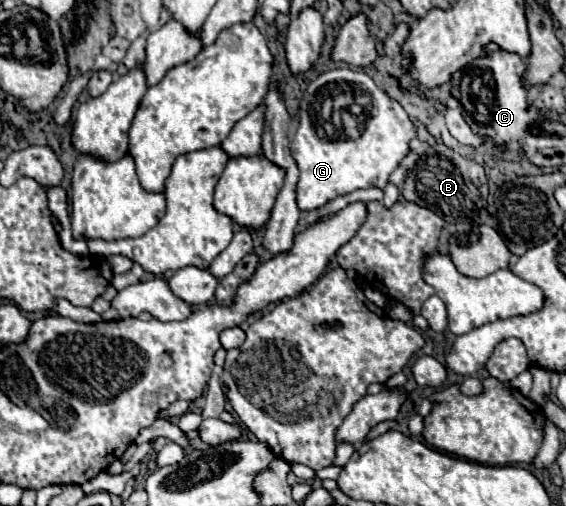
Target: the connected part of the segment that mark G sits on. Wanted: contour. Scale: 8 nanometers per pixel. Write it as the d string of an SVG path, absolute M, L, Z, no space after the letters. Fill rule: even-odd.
M342 67L318 75L308 85L308 95L302 95L298 109L298 131L290 141L290 153L300 169L300 179L296 185L296 201L300 211L318 209L330 199L352 193L356 189L384 189L390 173L410 153L408 143L414 137L416 127L408 119L408 113L396 99L378 89L366 73ZM338 97L346 97L342 105L334 105ZM314 99L320 99L318 107L312 107ZM346 101L360 103L366 109L366 129L356 139L344 135L344 129L336 129L336 123L332 123L332 113L348 107Z

